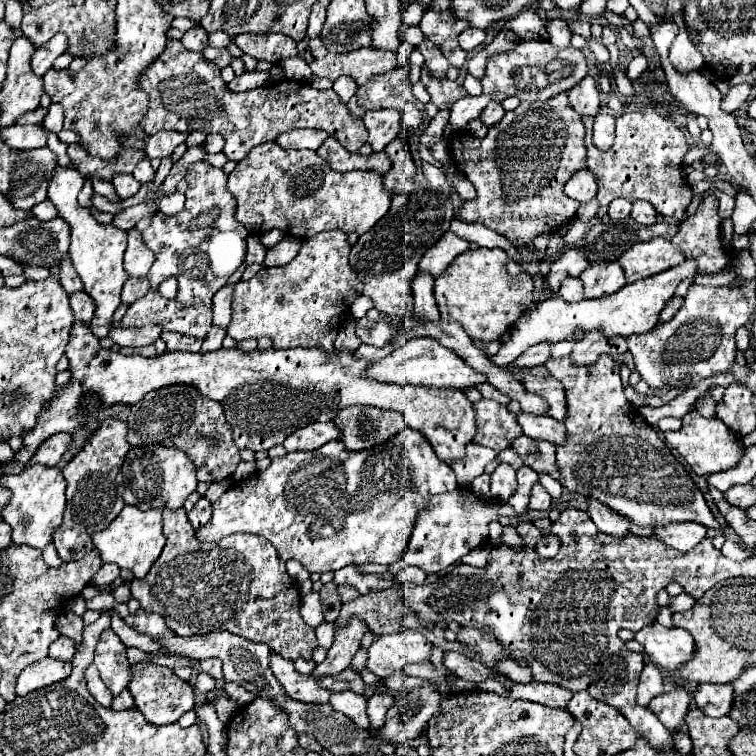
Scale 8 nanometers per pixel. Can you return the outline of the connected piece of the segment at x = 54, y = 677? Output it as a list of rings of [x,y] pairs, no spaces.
[[[42,659],[40,663],[28,665],[16,683],[16,695],[28,695],[30,691],[42,689],[50,683],[62,681],[72,673],[72,663],[70,661],[60,661],[60,659]]]

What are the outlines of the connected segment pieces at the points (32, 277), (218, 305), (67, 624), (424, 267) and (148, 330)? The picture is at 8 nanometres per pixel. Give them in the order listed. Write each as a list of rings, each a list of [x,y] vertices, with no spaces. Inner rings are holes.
[[[24,267],[24,277],[26,281],[46,281],[50,275],[48,269],[38,269],[38,267]]]
[[[234,285],[222,287],[222,289],[214,295],[214,299],[212,299],[212,321],[214,321],[216,327],[228,329],[228,325],[230,325],[230,319],[232,319],[232,317],[230,317],[230,313],[232,313],[232,309],[230,309],[232,287],[234,287]]]
[[[64,611],[64,613],[58,617],[56,627],[58,627],[58,631],[60,631],[62,635],[72,637],[72,639],[76,641],[76,645],[80,647],[80,635],[82,635],[82,627],[84,627],[82,617],[74,615],[72,611]]]
[[[448,231],[446,235],[442,235],[442,239],[432,249],[428,249],[424,253],[424,257],[422,257],[420,265],[418,265],[418,271],[420,273],[430,273],[432,277],[438,277],[448,269],[452,259],[458,253],[466,251],[468,247],[470,247],[468,241],[464,241],[458,235],[454,235],[452,231]]]
[[[146,325],[140,329],[120,329],[114,327],[108,337],[120,345],[120,347],[144,347],[144,345],[152,345],[158,337],[160,337],[160,327],[154,325]]]

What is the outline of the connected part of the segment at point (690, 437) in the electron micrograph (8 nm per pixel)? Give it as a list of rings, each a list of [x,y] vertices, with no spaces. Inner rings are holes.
[[[690,411],[682,417],[682,421],[684,421],[682,429],[668,431],[664,433],[664,437],[674,449],[678,449],[678,453],[686,459],[686,463],[692,467],[696,475],[710,475],[710,473],[726,471],[738,463],[744,449],[740,449],[738,437],[732,439],[732,435],[728,435],[728,427],[720,419],[716,417],[706,419],[698,411]]]

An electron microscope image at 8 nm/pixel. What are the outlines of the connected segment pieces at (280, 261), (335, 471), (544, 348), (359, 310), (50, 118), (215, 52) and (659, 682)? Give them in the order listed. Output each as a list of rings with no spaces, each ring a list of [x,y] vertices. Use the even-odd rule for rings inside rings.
[[[284,237],[276,247],[268,249],[266,251],[266,257],[264,257],[264,265],[266,267],[276,267],[276,265],[286,265],[290,259],[294,259],[294,255],[298,253],[298,247],[300,247],[300,239],[294,239],[294,237]]]
[[[408,425],[386,443],[380,443],[372,449],[348,451],[340,439],[336,439],[314,451],[274,457],[268,469],[256,471],[244,483],[234,483],[214,503],[210,525],[198,529],[196,537],[202,543],[210,543],[220,541],[232,533],[262,535],[276,547],[280,559],[300,561],[310,573],[338,571],[352,563],[390,565],[402,559],[416,511],[424,505],[426,495],[452,491],[456,487],[458,483],[454,479],[454,471],[450,471],[450,467],[434,455],[434,449],[426,437]]]
[[[546,341],[546,343],[538,343],[538,345],[526,349],[526,351],[514,361],[514,365],[516,365],[518,369],[544,365],[546,359],[550,359],[550,351],[552,351],[552,347],[554,347],[554,343],[550,343],[550,341]]]
[[[358,297],[358,299],[352,303],[352,307],[350,307],[354,319],[360,319],[360,315],[364,315],[368,309],[372,309],[372,303],[370,303],[366,297]]]
[[[52,103],[48,108],[48,113],[46,117],[44,117],[44,127],[46,129],[50,129],[50,131],[54,131],[54,133],[60,133],[63,129],[63,121],[64,121],[64,111],[61,105],[56,103]]]
[[[206,47],[200,51],[200,55],[204,55],[208,61],[216,63],[216,67],[226,67],[230,63],[230,53],[226,49],[214,49],[214,47]]]
[[[648,663],[640,675],[638,683],[638,705],[648,705],[656,695],[662,693],[664,687],[664,677],[660,669],[654,663]]]

